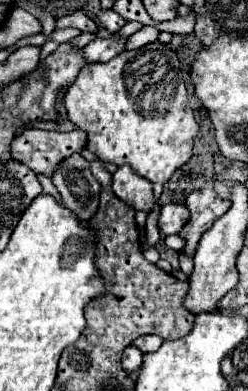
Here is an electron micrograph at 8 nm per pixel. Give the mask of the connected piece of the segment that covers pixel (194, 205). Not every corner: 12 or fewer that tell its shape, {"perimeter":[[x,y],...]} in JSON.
{"perimeter":[[208,181],[186,199],[190,219],[180,231],[186,257],[194,257],[200,235],[228,201],[218,199]]}

